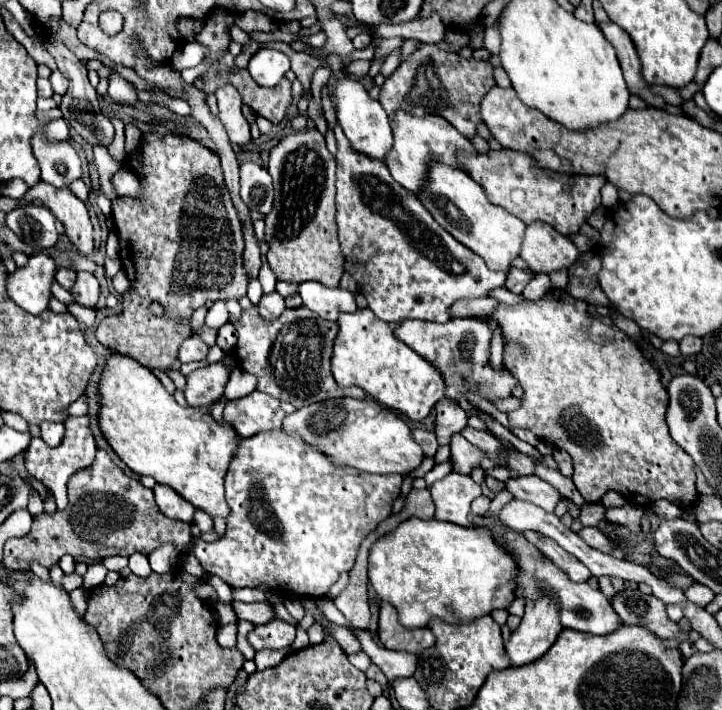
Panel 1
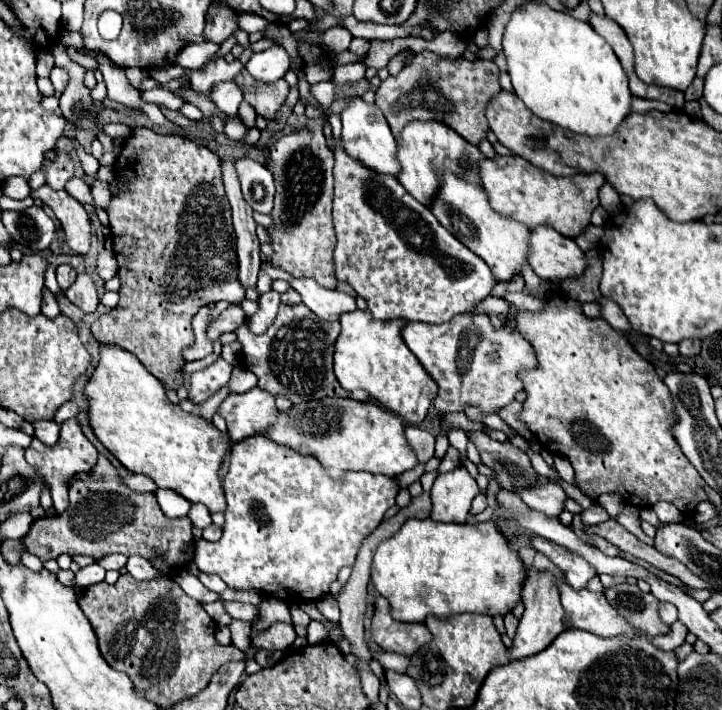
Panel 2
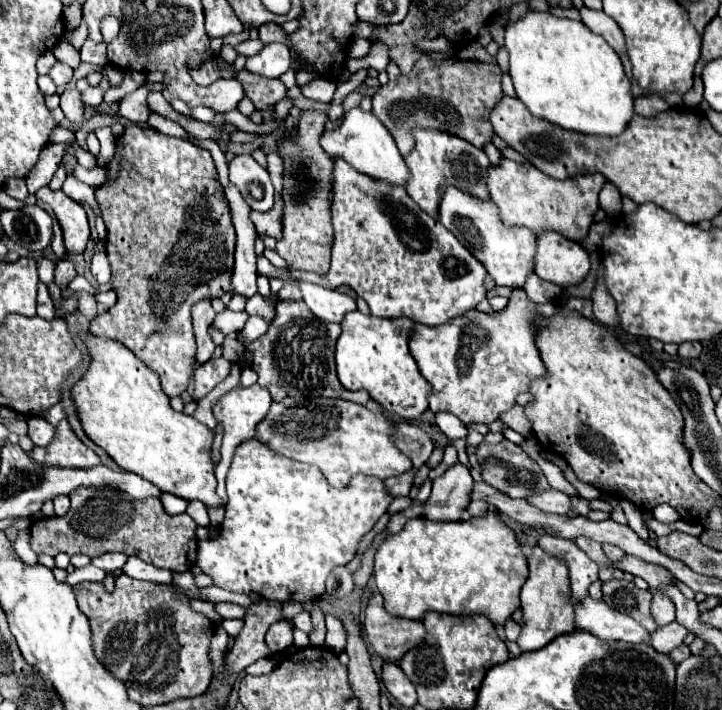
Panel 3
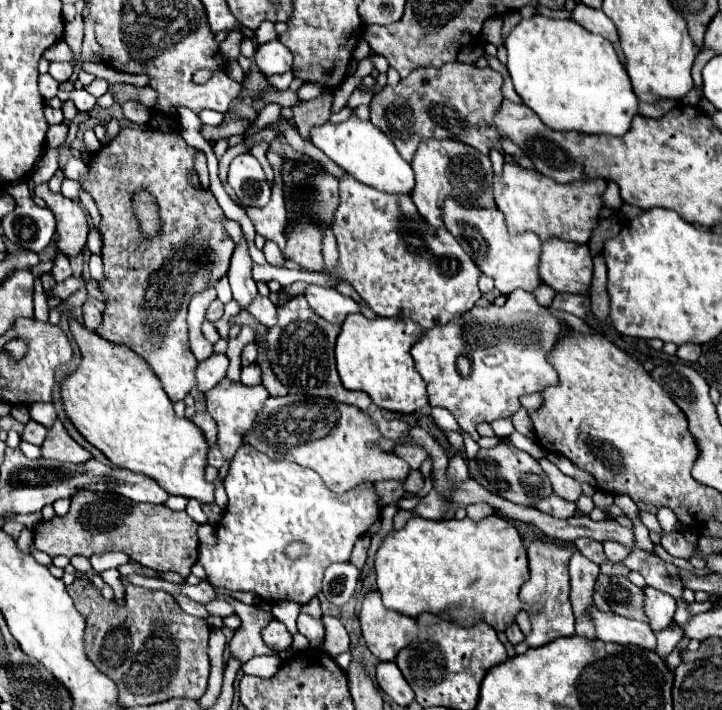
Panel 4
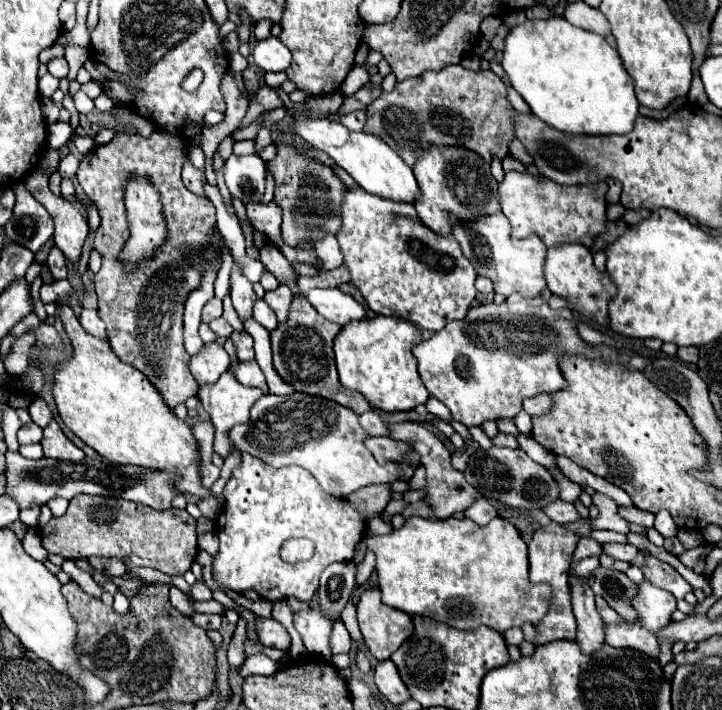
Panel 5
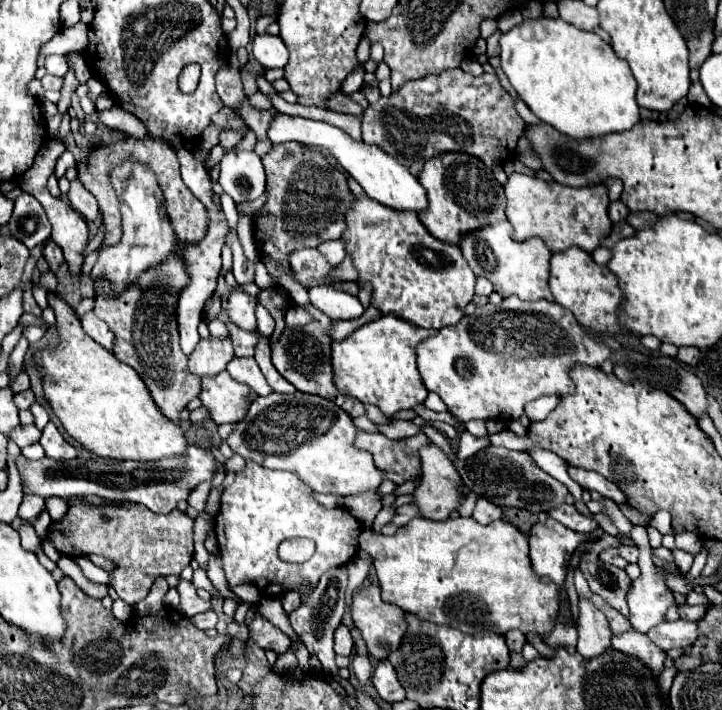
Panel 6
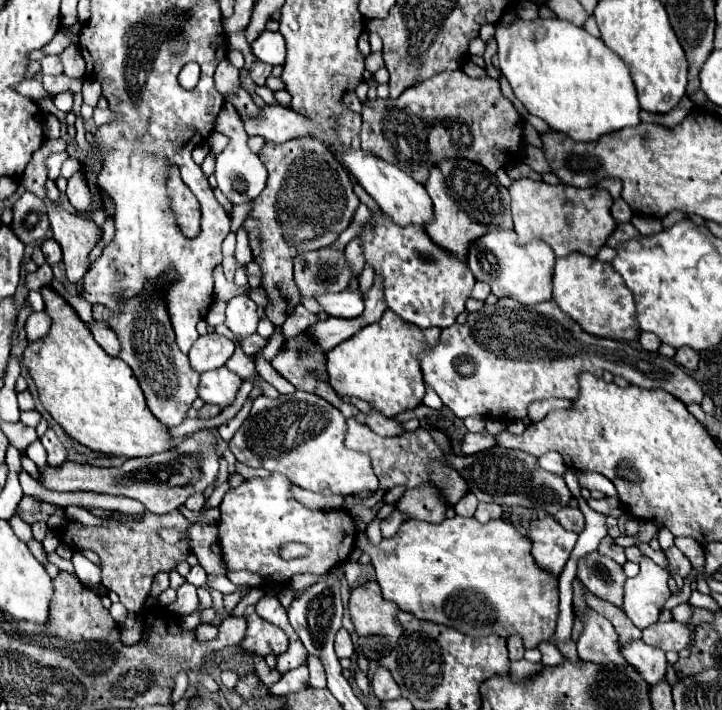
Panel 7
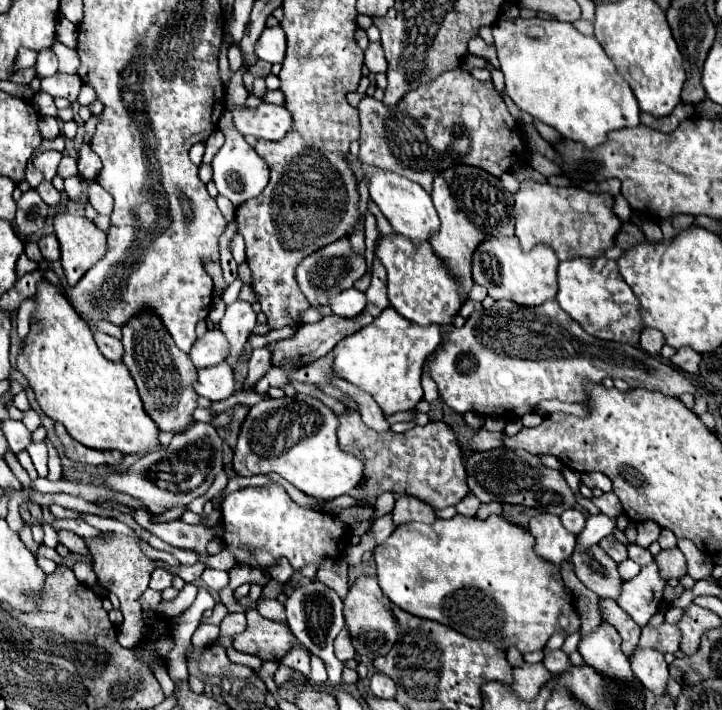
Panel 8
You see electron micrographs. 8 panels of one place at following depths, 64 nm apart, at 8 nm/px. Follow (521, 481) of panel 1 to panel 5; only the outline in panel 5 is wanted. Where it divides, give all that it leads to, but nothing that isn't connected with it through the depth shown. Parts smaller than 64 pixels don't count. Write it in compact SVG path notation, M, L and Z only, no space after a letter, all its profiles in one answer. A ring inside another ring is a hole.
M558 498L556 502L550 502L550 504L544 506L542 510L544 510L544 514L548 514L550 520L554 520L554 522L558 522L558 524L566 524L566 522L576 522L576 520L580 520L580 516L578 516L574 504L564 502L564 500L560 500L560 498Z

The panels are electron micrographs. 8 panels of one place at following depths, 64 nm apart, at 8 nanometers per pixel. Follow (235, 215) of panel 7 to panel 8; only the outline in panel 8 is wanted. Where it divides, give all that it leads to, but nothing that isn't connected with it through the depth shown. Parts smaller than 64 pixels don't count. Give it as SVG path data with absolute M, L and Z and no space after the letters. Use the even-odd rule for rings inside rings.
M235 220L230 222L219 240L220 264L223 272L223 278L227 286L230 286L238 277L238 264L233 260L233 257L228 249L228 243L237 234L237 224Z

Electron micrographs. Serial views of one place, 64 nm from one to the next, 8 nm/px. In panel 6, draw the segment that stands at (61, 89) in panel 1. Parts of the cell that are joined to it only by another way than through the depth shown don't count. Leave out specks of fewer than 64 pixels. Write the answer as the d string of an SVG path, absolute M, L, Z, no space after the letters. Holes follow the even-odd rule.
M46 56L46 70L52 76L64 76L68 72L68 64L64 56Z

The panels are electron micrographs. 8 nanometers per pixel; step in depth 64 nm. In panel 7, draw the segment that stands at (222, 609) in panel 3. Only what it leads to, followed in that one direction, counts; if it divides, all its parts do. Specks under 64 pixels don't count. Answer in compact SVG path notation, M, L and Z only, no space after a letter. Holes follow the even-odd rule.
M184 582L180 588L178 588L178 598L174 604L168 606L174 614L178 616L188 616L192 612L196 612L200 608L200 600L196 596L196 588L190 584L190 582Z

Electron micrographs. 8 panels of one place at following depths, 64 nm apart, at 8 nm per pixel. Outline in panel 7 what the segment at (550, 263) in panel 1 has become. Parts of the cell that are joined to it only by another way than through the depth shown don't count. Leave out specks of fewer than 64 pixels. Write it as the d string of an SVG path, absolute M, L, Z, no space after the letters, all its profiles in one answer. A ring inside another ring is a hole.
M568 254L564 258L556 258L552 290L556 304L588 334L614 340L634 340L638 336L632 292L626 290L622 276L610 264L602 264L586 254Z

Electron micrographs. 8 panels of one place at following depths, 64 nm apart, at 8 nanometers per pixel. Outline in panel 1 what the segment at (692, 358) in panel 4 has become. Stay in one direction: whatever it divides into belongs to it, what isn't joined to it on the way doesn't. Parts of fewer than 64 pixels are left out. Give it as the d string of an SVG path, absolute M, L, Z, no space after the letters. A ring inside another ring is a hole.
M686 336L682 342L680 342L680 352L682 356L692 356L696 352L700 352L702 348L702 340L696 338L696 336Z

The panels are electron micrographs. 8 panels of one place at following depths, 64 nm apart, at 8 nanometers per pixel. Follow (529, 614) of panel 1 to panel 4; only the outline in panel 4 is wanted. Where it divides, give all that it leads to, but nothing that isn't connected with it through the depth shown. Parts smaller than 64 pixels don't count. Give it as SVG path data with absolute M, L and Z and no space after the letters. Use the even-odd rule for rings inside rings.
M536 540L528 546L528 562L530 562L530 580L520 590L520 600L528 606L538 606L536 614L530 614L532 630L524 638L530 648L540 648L560 636L574 634L574 614L570 604L570 578L568 578L568 560L572 550L558 548L552 542Z

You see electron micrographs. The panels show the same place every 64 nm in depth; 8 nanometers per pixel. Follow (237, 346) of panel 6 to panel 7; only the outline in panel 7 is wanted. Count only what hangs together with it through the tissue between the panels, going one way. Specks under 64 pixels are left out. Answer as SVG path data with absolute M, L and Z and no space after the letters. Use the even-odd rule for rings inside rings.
M215 299L213 303L210 305L208 314L206 316L207 324L210 324L212 326L224 324L226 318L226 306L226 302L222 302L221 300ZM252 334L248 336L248 338L242 338L242 340L238 342L238 346L242 348L244 354L254 356L256 352L260 352L260 350L266 346L266 340L264 340L260 334Z

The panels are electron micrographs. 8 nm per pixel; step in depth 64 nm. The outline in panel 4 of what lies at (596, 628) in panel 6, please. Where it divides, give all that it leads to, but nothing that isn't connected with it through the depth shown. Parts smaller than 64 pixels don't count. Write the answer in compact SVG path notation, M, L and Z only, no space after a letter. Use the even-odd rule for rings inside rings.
M552 540L556 546L572 548L570 558L570 602L576 616L576 634L586 638L596 638L592 622L586 618L586 610L592 604L592 590L596 584L596 576L600 574L600 566L590 562L574 544L566 544L562 540Z

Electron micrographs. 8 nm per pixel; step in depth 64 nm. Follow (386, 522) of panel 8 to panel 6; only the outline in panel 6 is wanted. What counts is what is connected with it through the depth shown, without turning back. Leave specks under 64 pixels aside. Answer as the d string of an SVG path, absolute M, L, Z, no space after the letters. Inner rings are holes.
M412 504L400 506L400 508L396 510L396 516L394 516L386 526L382 526L382 534L394 534L400 526L404 526L406 522L410 522L410 520L416 518L416 516L420 516L420 510L416 510L416 506L412 506Z

